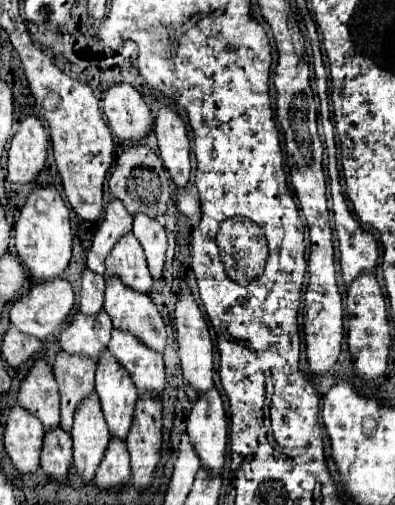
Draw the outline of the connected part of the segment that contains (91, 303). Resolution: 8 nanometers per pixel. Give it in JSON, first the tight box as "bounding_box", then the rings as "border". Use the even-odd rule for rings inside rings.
{"bounding_box":[81,269,105,315],"border":[[[89,269],[83,273],[83,283],[81,283],[81,313],[83,315],[97,315],[103,309],[103,297],[105,297],[105,279],[103,275],[97,275]]]}

